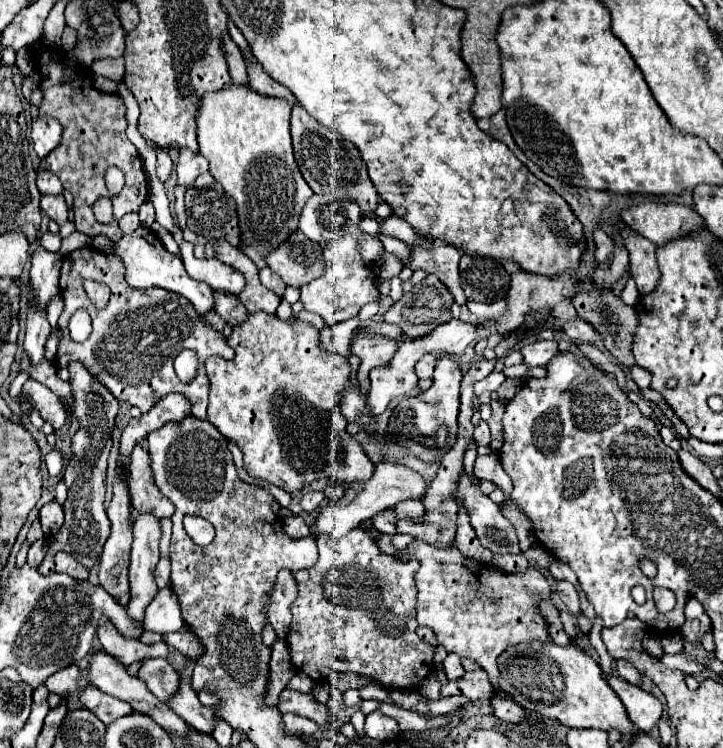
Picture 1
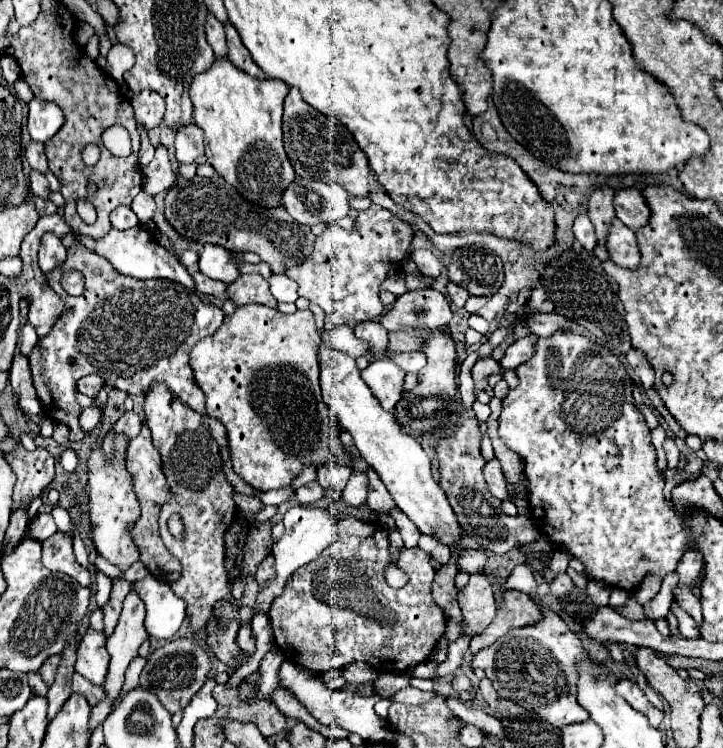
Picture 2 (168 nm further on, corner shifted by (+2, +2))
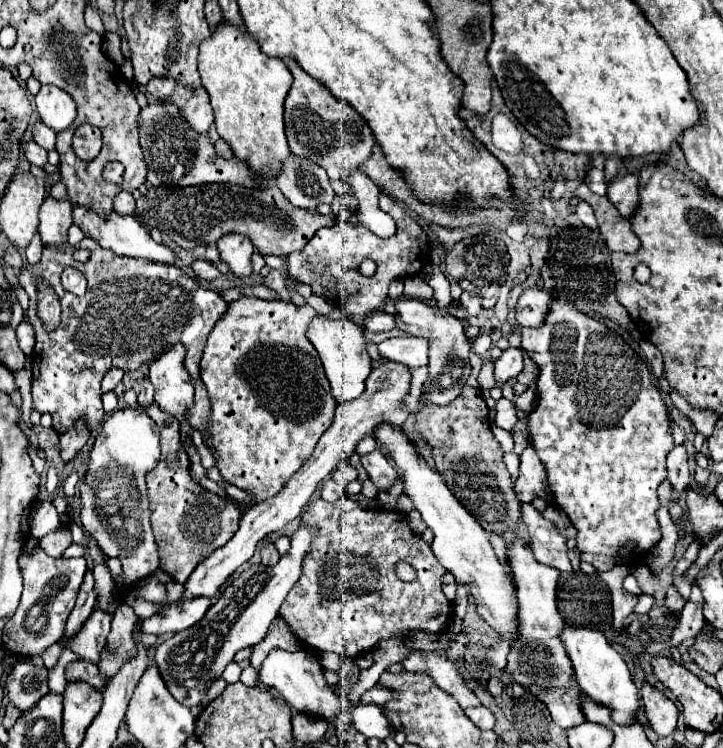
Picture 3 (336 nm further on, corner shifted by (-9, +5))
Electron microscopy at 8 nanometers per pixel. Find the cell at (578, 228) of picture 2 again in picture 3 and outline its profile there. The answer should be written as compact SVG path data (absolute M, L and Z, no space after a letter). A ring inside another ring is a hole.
M579 202L577 208L575 208L575 214L577 218L591 230L597 230L597 220L595 220L595 214L593 214L593 208L587 204L587 202Z

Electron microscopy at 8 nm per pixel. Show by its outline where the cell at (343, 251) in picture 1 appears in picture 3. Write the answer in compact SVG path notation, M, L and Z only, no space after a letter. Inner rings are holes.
M387 194L379 196L379 208L397 222L395 236L375 236L371 230L359 224L357 211L351 213L346 207L342 207L333 226L317 230L303 250L289 254L289 274L309 284L319 296L327 296L331 300L341 298L341 308L345 316L355 322L361 322L365 316L379 310L379 306L387 298L387 288L391 280L415 276L429 262L429 238L419 222L401 206L393 206L393 200ZM365 258L371 258L377 264L377 272L371 278L363 278L357 272L357 266Z

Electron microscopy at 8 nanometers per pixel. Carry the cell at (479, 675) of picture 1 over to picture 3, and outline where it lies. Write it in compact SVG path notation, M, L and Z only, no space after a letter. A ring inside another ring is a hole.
M373 686L369 692L365 692L361 696L361 702L363 704L377 704L377 706L383 706L387 700L391 698L391 692L387 692L387 688L379 688L379 686Z

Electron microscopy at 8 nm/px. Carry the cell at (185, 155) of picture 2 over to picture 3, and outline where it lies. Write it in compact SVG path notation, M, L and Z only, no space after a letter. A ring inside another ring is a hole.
M203 86L191 92L191 98L183 106L183 116L197 134L207 134L209 126L213 124L213 108Z

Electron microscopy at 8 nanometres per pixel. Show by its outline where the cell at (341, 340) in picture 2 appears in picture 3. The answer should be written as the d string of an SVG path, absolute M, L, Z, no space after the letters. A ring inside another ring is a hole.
M403 336L403 338L389 338L379 344L379 354L405 364L409 368L413 366L427 366L429 362L429 346L425 338L413 338L413 336Z

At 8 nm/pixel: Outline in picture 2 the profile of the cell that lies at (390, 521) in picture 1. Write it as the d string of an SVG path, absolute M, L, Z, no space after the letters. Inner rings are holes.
M368 469L368 479L370 479L370 493L368 493L368 507L374 511L374 513L390 513L392 507L396 507L396 503L392 501L392 495L388 493L388 489L384 489L384 483L380 481L380 477Z

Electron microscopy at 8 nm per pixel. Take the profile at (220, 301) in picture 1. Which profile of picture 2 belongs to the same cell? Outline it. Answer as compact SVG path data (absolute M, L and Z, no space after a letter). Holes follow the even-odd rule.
M194 271L192 277L194 277L194 281L196 281L196 289L198 289L200 293L204 293L204 295L218 297L218 295L222 295L222 293L226 291L226 283L216 281L216 279L208 279L208 277L202 275L200 271Z

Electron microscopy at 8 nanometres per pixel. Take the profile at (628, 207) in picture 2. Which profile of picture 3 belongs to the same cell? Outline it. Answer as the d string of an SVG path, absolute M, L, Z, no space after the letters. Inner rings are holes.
M637 174L611 178L611 182L607 184L607 198L619 210L619 214L623 214L623 218L631 218L635 208L639 206Z

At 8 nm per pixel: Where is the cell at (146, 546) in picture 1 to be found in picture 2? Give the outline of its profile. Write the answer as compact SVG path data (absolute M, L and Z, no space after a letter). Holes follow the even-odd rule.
M132 589L132 591L128 593L128 597L124 599L124 607L122 607L122 615L120 615L120 619L118 619L118 625L116 625L112 637L108 637L108 643L106 643L106 649L108 649L108 653L110 653L110 657L112 657L112 659L110 659L108 677L106 677L106 685L104 685L104 689L106 689L106 699L104 699L100 705L92 707L90 731L92 731L100 721L106 719L112 701L118 697L118 693L120 693L120 689L122 689L124 671L126 671L128 663L138 655L138 649L140 649L140 645L142 645L146 639L148 639L148 633L146 633L146 629L144 629L144 603L140 601L140 597L136 597L136 591Z

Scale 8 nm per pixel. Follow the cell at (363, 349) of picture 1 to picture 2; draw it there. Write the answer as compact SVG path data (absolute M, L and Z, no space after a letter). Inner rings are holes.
M378 321L356 325L354 335L368 345L368 359L376 361L388 353L388 331Z

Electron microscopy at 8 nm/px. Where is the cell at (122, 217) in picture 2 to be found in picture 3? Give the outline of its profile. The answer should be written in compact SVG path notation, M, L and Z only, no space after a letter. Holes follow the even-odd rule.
M119 192L115 196L113 208L119 210L119 214L133 214L135 212L135 198L129 192Z

